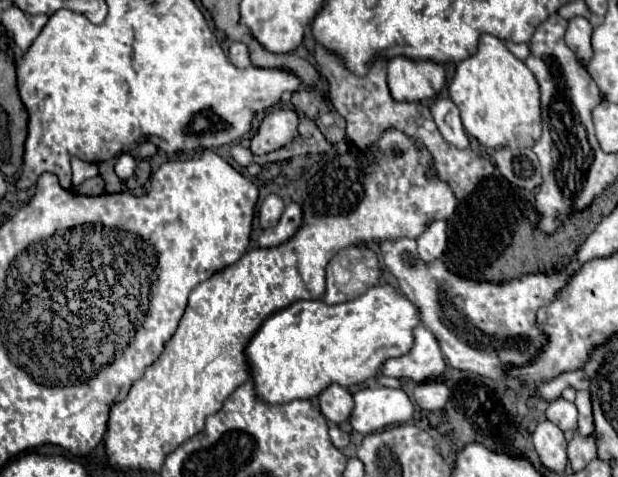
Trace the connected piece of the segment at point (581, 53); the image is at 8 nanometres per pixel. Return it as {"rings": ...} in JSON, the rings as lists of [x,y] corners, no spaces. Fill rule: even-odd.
{"rings":[[[582,16],[570,18],[564,40],[566,40],[568,48],[572,48],[572,52],[578,56],[578,60],[584,66],[588,66],[588,60],[592,60],[590,38],[592,38],[592,26],[590,26],[590,22],[586,18],[582,18]]]}

